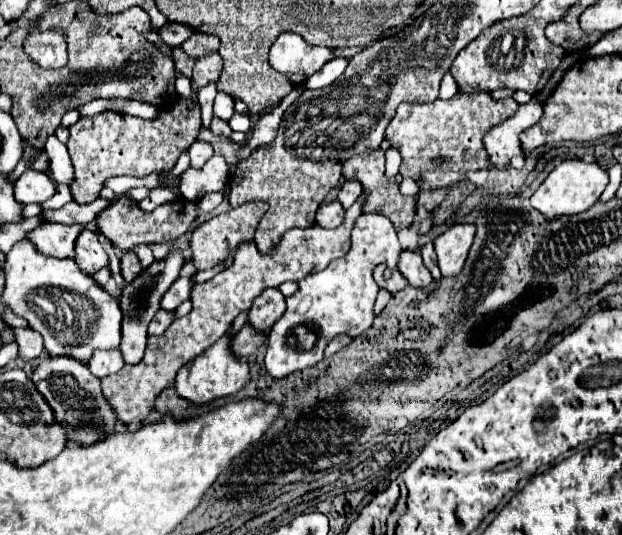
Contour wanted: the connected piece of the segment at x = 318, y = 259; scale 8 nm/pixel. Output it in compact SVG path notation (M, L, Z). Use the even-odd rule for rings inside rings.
M365 194L357 198L357 202L347 210L345 220L339 228L327 230L321 226L309 228L291 228L287 230L279 244L275 244L269 252L261 254L255 242L241 242L235 254L235 262L225 272L213 276L210 280L197 284L191 292L193 310L187 316L177 318L161 336L149 336L145 356L139 364L125 364L117 374L101 378L101 390L109 406L113 408L117 420L123 424L143 424L147 420L149 410L155 406L155 398L175 382L177 370L215 344L231 326L233 318L249 308L253 300L269 286L279 286L287 280L299 282L307 274L319 272L327 268L327 264L335 258L347 254L351 246L351 230L359 214L363 212Z

